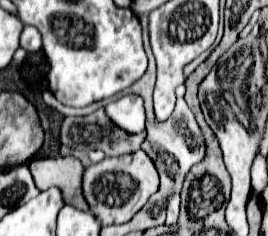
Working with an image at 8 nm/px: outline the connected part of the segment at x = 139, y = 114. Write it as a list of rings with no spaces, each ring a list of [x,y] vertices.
[[[127,93],[105,105],[107,115],[115,125],[127,133],[141,133],[145,129],[145,107],[143,99],[135,93]]]

